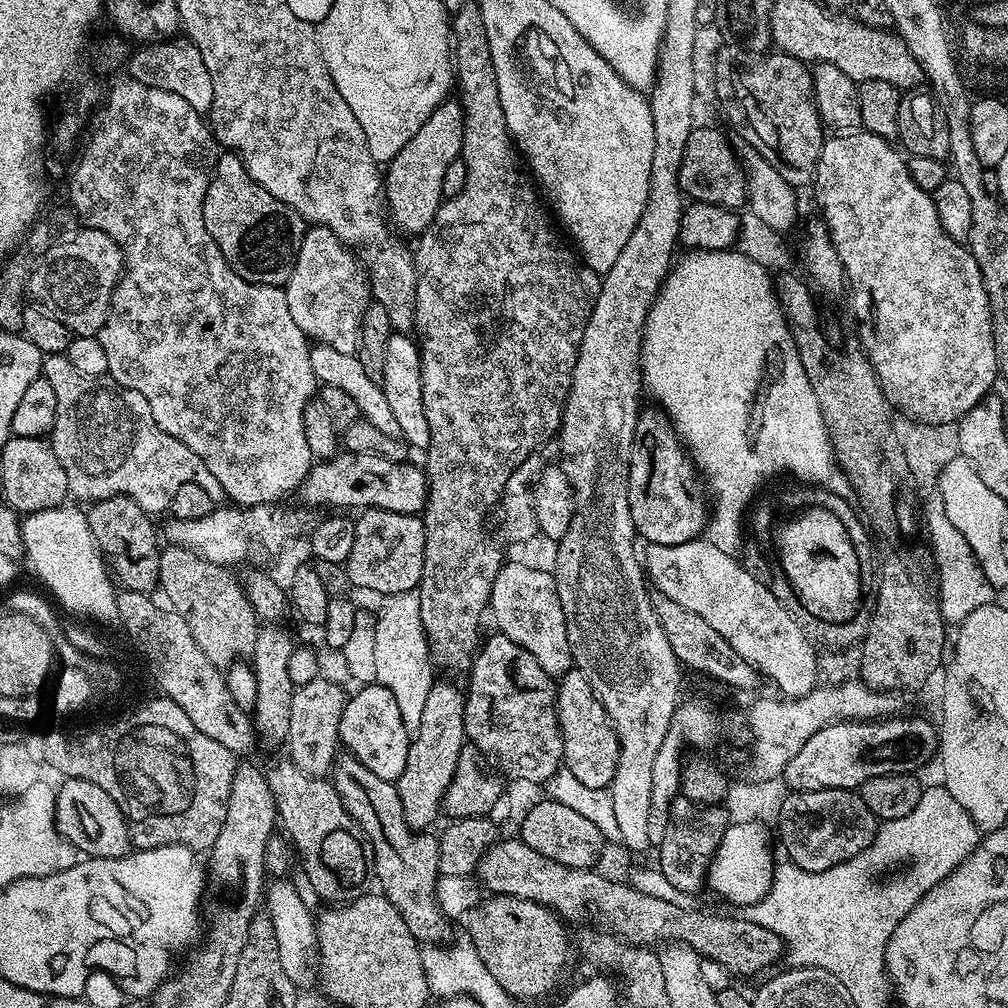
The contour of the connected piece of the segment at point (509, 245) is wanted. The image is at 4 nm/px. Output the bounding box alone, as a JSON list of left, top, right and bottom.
[414,2,601,669]

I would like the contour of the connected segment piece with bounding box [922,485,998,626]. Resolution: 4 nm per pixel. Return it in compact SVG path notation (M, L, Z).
M939 485L932 489L924 490L922 496L925 498L924 512L922 508L922 518L923 521L924 518L926 520L926 530L928 532L932 554L935 562L938 564L940 588L938 586L936 594L940 605L940 614L947 625L952 626L953 624L953 626L958 626L978 607L995 603L998 598L998 590L993 586L990 580L986 578L986 574L980 566L980 562L975 554L973 554L973 550L970 548L970 544L966 542L966 538L962 536L957 527L950 522L950 518L947 517L946 504L943 501Z

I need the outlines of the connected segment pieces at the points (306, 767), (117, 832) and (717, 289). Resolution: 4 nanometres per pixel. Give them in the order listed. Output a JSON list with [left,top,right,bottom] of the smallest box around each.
[[286,678,346,777],[56,778,133,858],[640,251,834,556]]

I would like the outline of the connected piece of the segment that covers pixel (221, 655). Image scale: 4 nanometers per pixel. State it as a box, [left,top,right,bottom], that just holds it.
[159,546,258,670]

